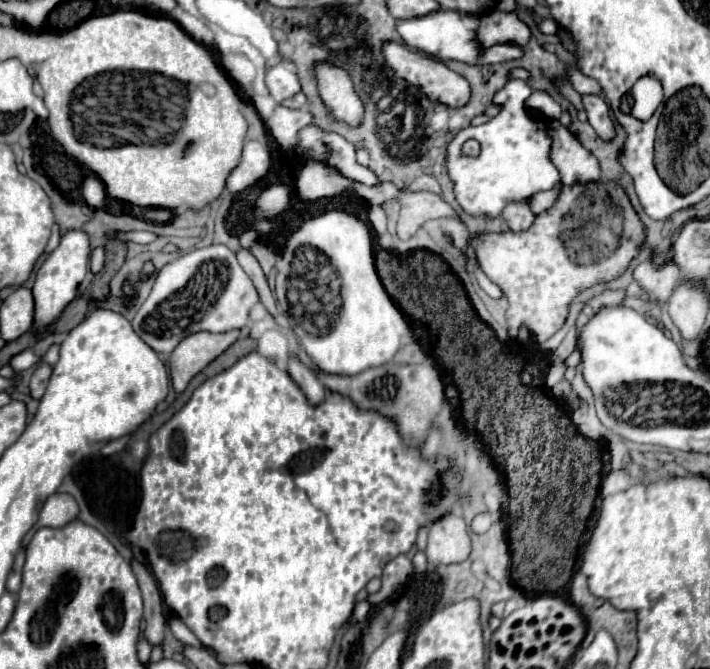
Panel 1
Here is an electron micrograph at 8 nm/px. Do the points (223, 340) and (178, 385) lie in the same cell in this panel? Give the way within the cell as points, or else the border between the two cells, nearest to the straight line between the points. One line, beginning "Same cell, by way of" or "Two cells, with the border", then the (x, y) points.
Same cell, by way of (197, 365)

